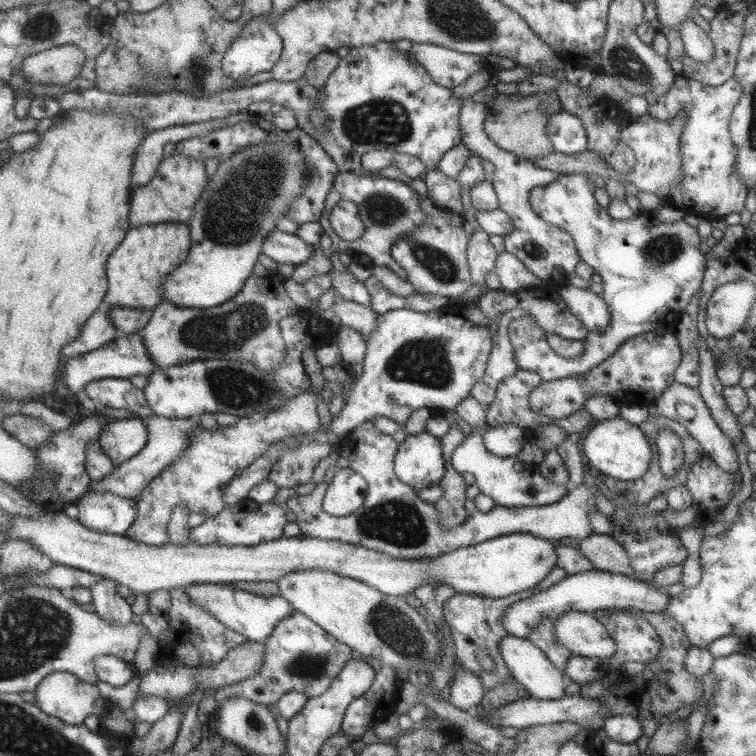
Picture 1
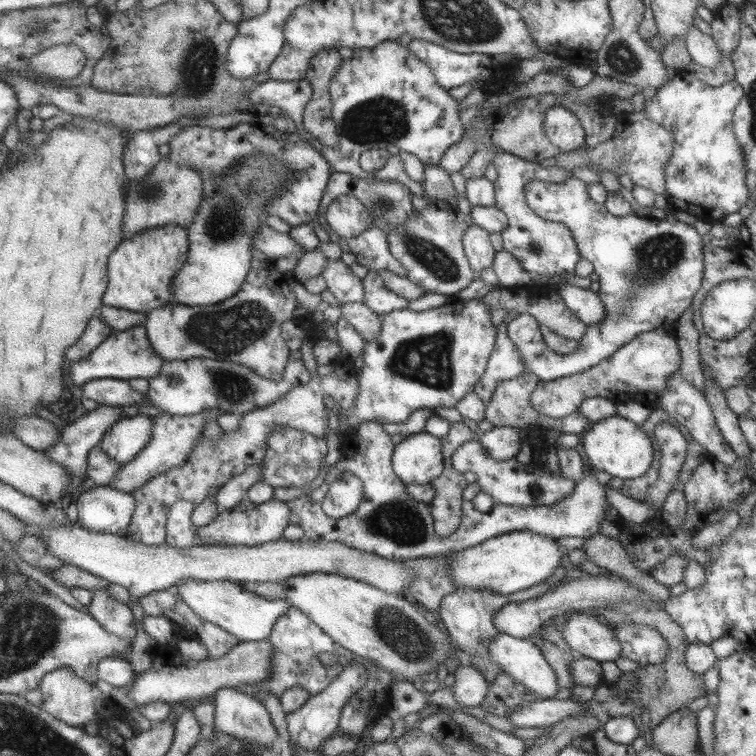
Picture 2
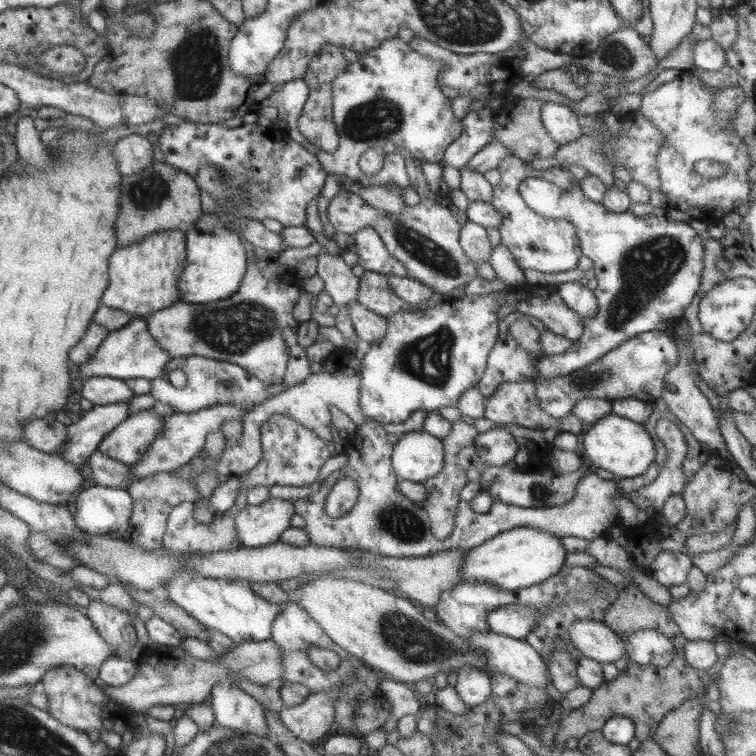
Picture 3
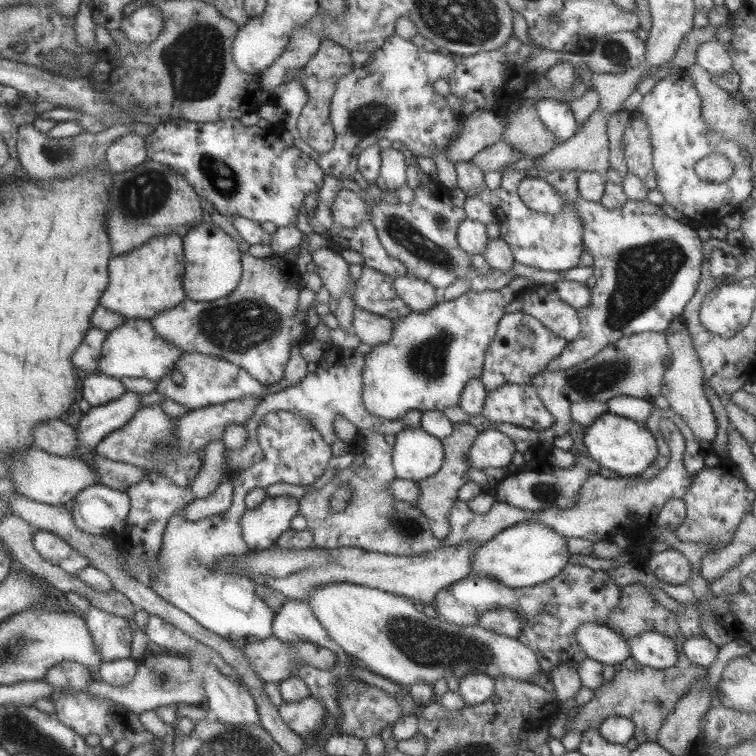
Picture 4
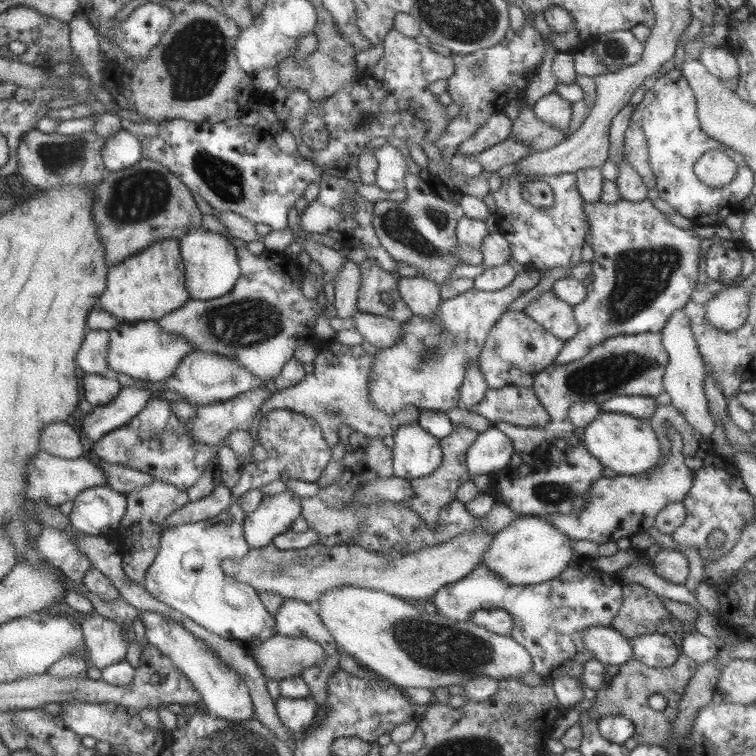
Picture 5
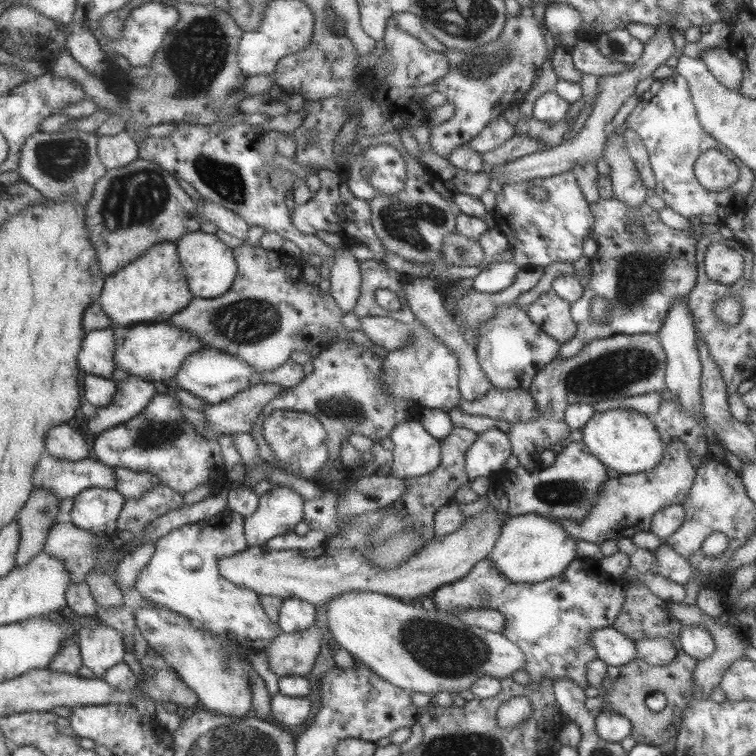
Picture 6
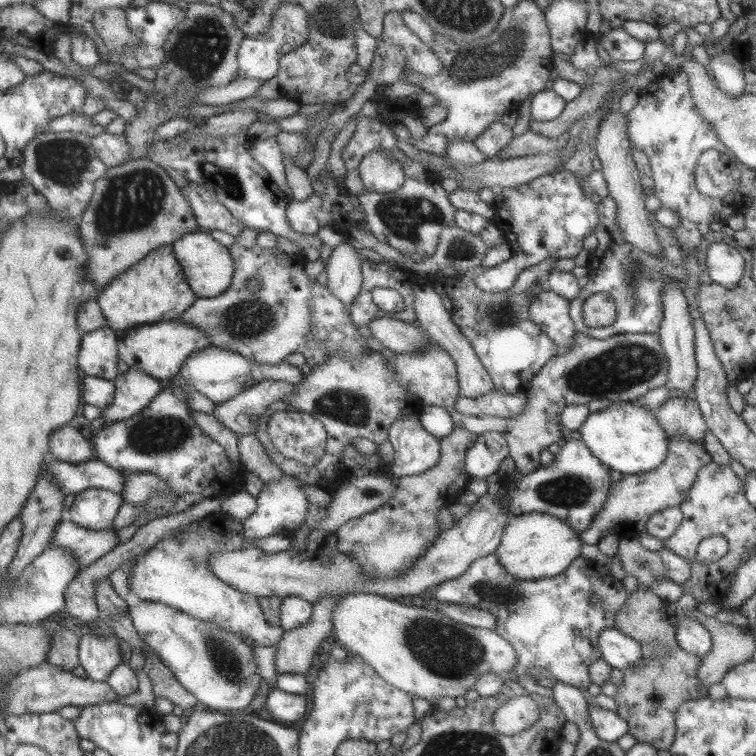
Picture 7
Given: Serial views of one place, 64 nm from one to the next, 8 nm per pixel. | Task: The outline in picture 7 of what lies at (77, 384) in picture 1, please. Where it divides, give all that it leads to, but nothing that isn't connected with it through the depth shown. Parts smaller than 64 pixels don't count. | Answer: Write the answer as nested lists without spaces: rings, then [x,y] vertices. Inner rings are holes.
[[[173,319],[149,325],[139,325],[125,331],[114,331],[117,337],[119,360],[123,360],[129,369],[139,369],[159,380],[176,380],[183,361],[193,352],[210,345],[207,335],[196,326]]]

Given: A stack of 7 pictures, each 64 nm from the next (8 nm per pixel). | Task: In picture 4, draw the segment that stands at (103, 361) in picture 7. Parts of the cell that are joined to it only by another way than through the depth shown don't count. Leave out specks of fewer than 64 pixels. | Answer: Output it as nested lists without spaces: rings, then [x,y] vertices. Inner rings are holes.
[[[91,326],[87,329],[81,344],[71,355],[72,366],[79,368],[81,374],[98,372],[98,358],[107,333],[106,330]]]

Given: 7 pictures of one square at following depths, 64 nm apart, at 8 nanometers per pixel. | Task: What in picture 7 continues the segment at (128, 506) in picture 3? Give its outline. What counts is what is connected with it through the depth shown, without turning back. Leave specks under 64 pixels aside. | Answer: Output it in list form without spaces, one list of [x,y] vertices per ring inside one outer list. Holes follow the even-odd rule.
[[[82,490],[68,509],[70,521],[93,530],[114,529],[112,520],[122,502],[121,496],[108,490]]]

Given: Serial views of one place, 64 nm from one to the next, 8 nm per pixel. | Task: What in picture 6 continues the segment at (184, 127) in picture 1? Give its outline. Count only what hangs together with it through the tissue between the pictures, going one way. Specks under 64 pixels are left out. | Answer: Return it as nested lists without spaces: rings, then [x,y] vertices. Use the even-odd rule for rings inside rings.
[[[123,129],[115,135],[98,136],[96,152],[103,167],[111,170],[134,162],[138,158],[138,145],[132,135]]]

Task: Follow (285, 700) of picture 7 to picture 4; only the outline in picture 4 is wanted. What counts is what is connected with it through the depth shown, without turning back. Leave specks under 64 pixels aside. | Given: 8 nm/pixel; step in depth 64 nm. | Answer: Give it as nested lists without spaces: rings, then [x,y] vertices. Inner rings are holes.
[[[307,697],[299,702],[283,701],[278,709],[278,716],[295,734],[304,739],[315,737],[315,729],[323,724],[325,707],[315,697]]]

